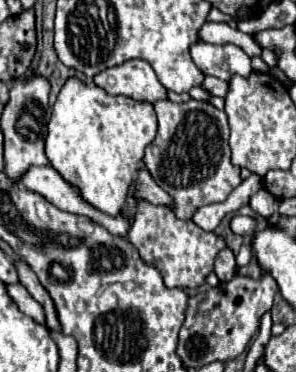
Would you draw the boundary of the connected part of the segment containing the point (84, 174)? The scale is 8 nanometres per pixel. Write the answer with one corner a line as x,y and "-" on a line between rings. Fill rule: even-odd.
68,78
52,106
46,156
64,180
80,188
84,200
116,216
126,204
134,174
154,136
156,114
152,104
134,102
126,96
110,96
98,86
86,86
78,78

